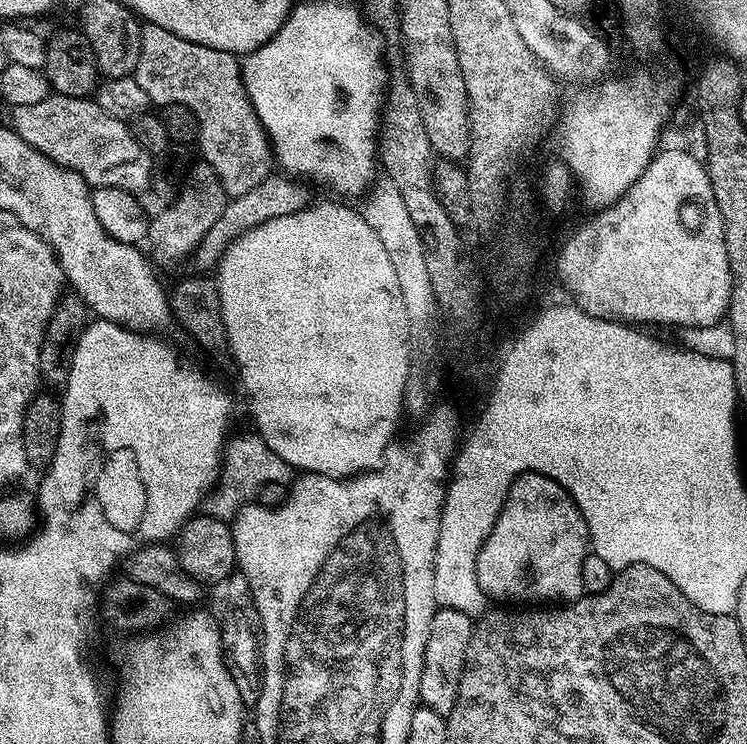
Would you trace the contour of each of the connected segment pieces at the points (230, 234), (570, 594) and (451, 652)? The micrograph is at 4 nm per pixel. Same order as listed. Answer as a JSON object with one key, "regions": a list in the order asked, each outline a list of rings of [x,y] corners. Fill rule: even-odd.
{"regions":[[[[270,174],[258,186],[254,186],[252,190],[229,199],[228,204],[222,210],[222,214],[203,235],[199,246],[192,254],[192,259],[199,267],[197,268],[199,271],[206,272],[215,269],[219,265],[221,255],[246,230],[269,221],[270,218],[285,217],[286,214],[298,213],[309,205],[308,192],[301,181],[295,180],[286,174],[276,175]]],[[[523,472],[509,484],[500,513],[495,513],[488,536],[478,554],[478,586],[492,600],[536,600],[532,602],[571,602],[585,595],[582,586],[582,562],[590,554],[588,527],[572,496],[549,476]]],[[[437,607],[430,622],[430,634],[426,638],[422,678],[418,682],[419,703],[425,708],[437,711],[445,718],[454,710],[458,698],[458,686],[464,677],[464,660],[468,656],[468,647],[474,627],[473,617],[462,610],[450,610]]]]}

